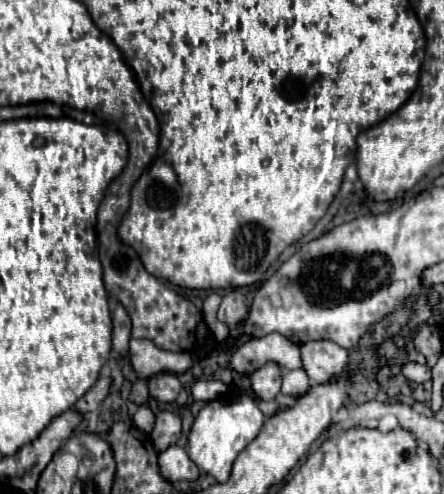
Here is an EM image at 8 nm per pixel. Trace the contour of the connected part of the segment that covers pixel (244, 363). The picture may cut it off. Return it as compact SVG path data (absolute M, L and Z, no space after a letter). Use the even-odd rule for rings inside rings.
M267 334L239 344L231 356L231 368L239 374L251 374L267 362L275 362L281 370L301 368L299 346L281 334Z

